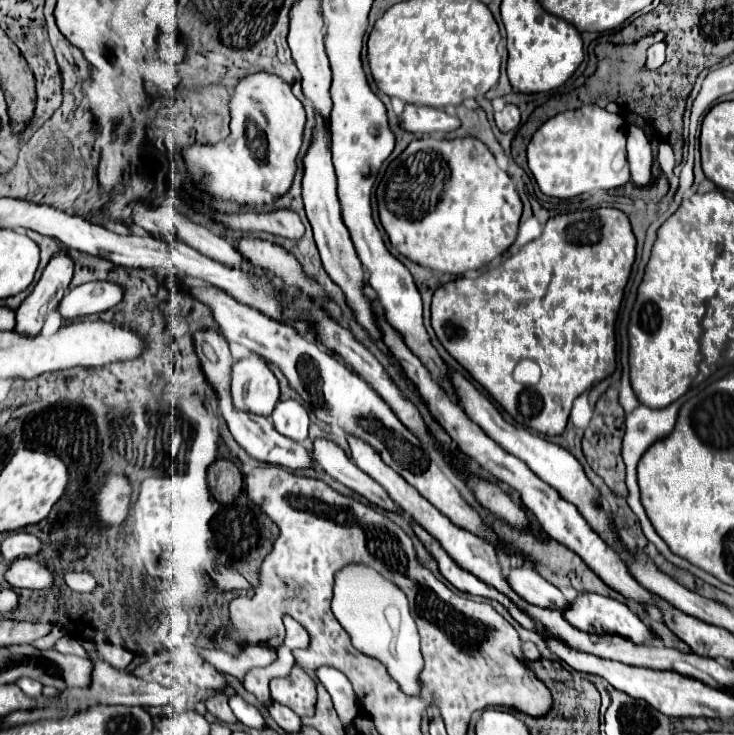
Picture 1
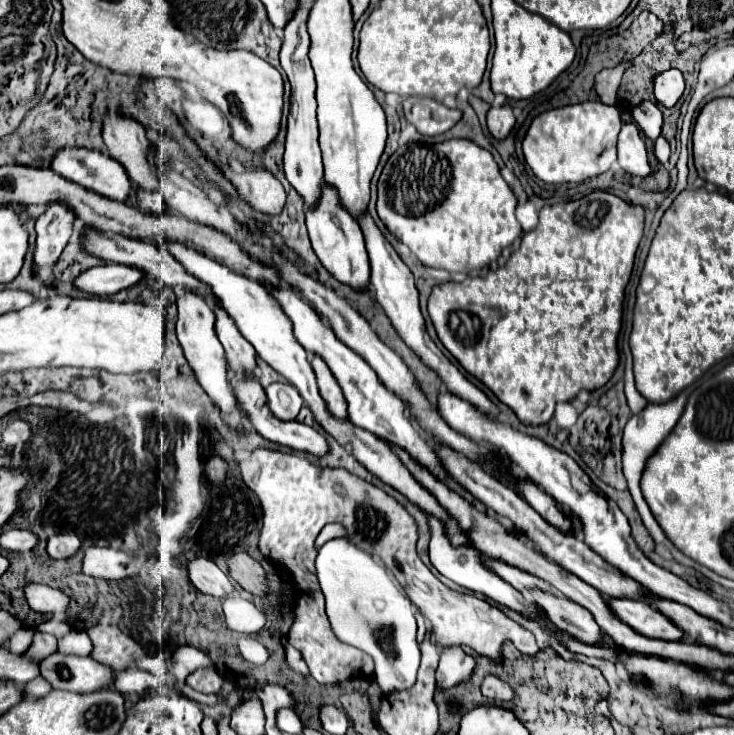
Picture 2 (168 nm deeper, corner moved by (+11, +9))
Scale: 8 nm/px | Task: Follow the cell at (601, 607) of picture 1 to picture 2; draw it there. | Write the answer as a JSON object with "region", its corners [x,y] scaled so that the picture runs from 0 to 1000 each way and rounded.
{"region":[[[832,814],[830,824],[851,849],[857,849],[881,868],[931,871],[933,865],[928,854],[922,854],[914,844],[901,838],[901,833],[895,833],[895,827],[884,824],[881,819],[857,814]]]}

